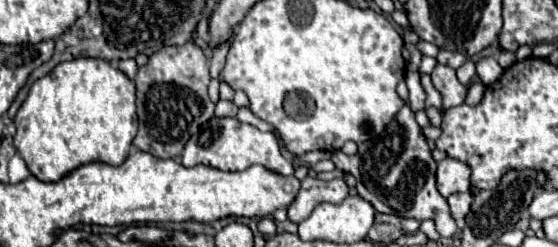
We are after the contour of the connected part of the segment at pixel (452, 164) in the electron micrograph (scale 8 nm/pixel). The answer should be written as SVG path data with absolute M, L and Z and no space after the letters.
M440 160L436 170L436 188L438 192L448 198L454 192L468 192L470 190L470 172L466 164L458 160Z

